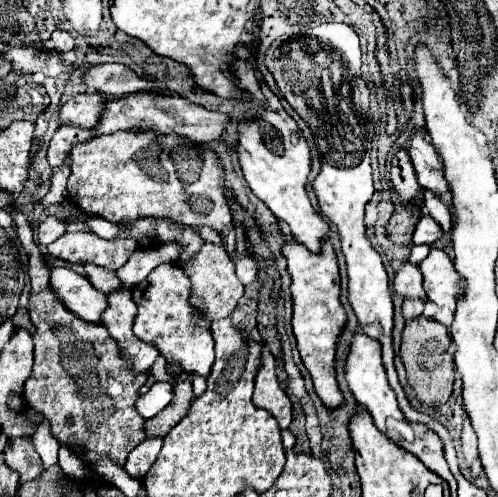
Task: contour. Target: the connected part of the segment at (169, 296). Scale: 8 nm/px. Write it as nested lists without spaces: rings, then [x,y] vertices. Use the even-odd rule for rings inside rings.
[[[160,264],[140,284],[134,286],[134,302],[138,306],[138,316],[134,320],[133,332],[136,332],[140,340],[152,342],[168,360],[180,362],[184,372],[208,376],[214,364],[210,324],[206,318],[192,312],[188,298],[188,276],[184,276],[184,272],[180,272],[176,264]]]

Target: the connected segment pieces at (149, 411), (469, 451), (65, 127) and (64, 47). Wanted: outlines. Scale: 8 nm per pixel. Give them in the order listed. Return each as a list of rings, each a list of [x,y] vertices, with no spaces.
[[[154,382],[148,394],[142,394],[138,400],[138,412],[144,420],[154,418],[158,412],[162,412],[174,394],[174,386],[176,382]]]
[[[470,418],[464,420],[464,428],[462,428],[462,452],[468,464],[472,464],[478,458],[478,448],[476,448],[476,432],[470,424]]]
[[[62,124],[56,130],[56,134],[52,136],[50,146],[48,146],[48,162],[50,162],[50,166],[62,166],[66,162],[66,156],[72,150],[72,146],[82,144],[82,142],[92,140],[92,138],[96,138],[96,128],[84,130],[84,128],[74,126],[74,124]]]
[[[54,30],[52,32],[52,44],[58,52],[70,52],[76,46],[74,36],[70,32],[64,32],[64,30]]]

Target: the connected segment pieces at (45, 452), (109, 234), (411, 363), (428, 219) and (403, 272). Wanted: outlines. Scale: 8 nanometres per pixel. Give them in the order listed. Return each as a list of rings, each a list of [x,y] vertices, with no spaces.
[[[42,420],[42,422],[38,424],[36,434],[32,436],[32,442],[36,444],[36,452],[40,454],[44,468],[48,468],[48,466],[52,466],[52,464],[58,462],[60,442],[58,442],[56,438],[52,438],[50,434],[52,434],[52,432],[50,432],[50,428],[48,428],[48,422]]]
[[[88,218],[88,220],[84,220],[84,226],[86,226],[86,230],[92,230],[94,234],[98,234],[104,240],[114,240],[114,238],[122,236],[120,228],[116,224],[112,224],[112,222],[108,222],[108,220]]]
[[[426,316],[408,320],[402,332],[400,356],[408,372],[408,382],[424,406],[438,406],[450,398],[454,384],[454,350],[446,326]]]
[[[426,214],[426,216],[422,216],[420,222],[416,224],[412,242],[414,242],[414,244],[432,244],[432,242],[436,242],[440,236],[442,236],[442,226],[440,226],[432,216]]]
[[[408,260],[402,262],[402,266],[396,270],[394,292],[402,294],[402,296],[426,298],[424,288],[422,288],[422,272],[420,272],[418,264],[410,264]]]

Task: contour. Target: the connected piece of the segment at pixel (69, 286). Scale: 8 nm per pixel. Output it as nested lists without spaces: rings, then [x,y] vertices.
[[[52,268],[50,272],[50,284],[66,308],[86,322],[100,324],[100,316],[106,310],[106,294],[96,290],[86,276],[70,268]]]

